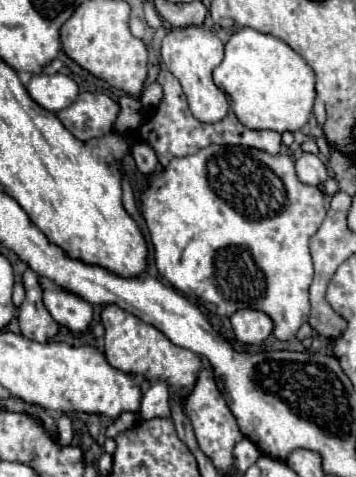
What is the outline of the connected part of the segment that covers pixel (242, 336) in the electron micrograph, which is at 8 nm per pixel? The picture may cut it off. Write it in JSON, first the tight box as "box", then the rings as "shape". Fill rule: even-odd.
{"box":[231,309,273,343],"shape":[[[241,309],[231,317],[231,325],[237,341],[241,343],[263,343],[273,331],[273,319],[257,309]]]}

